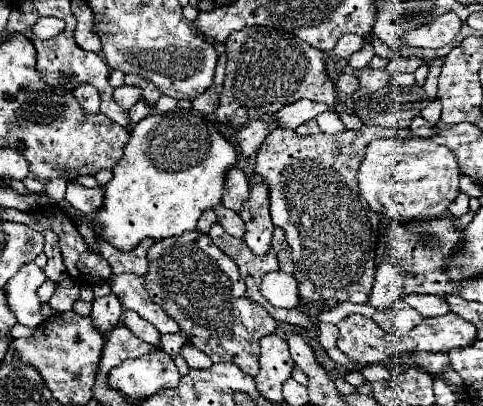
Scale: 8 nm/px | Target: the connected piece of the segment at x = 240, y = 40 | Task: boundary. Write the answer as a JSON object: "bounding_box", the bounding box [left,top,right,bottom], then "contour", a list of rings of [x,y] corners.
{"bounding_box":[215,27,337,127],"contour":[[[247,27],[233,31],[225,43],[227,75],[219,107],[215,111],[221,123],[241,127],[251,119],[275,115],[281,107],[299,99],[325,103],[329,111],[337,109],[335,87],[325,73],[325,53],[301,41],[299,37],[269,27]]]}

